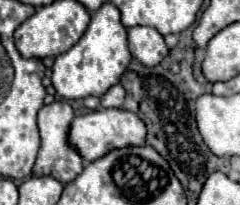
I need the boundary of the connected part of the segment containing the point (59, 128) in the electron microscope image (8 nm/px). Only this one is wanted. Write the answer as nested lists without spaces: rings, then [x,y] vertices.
[[[56,100],[52,104],[44,104],[38,110],[38,130],[40,130],[40,138],[42,138],[42,146],[36,158],[36,166],[34,166],[34,176],[52,176],[56,180],[60,180],[62,184],[72,182],[84,168],[82,158],[72,152],[72,148],[68,146],[66,134],[68,134],[68,126],[74,118],[72,106],[66,100]]]

